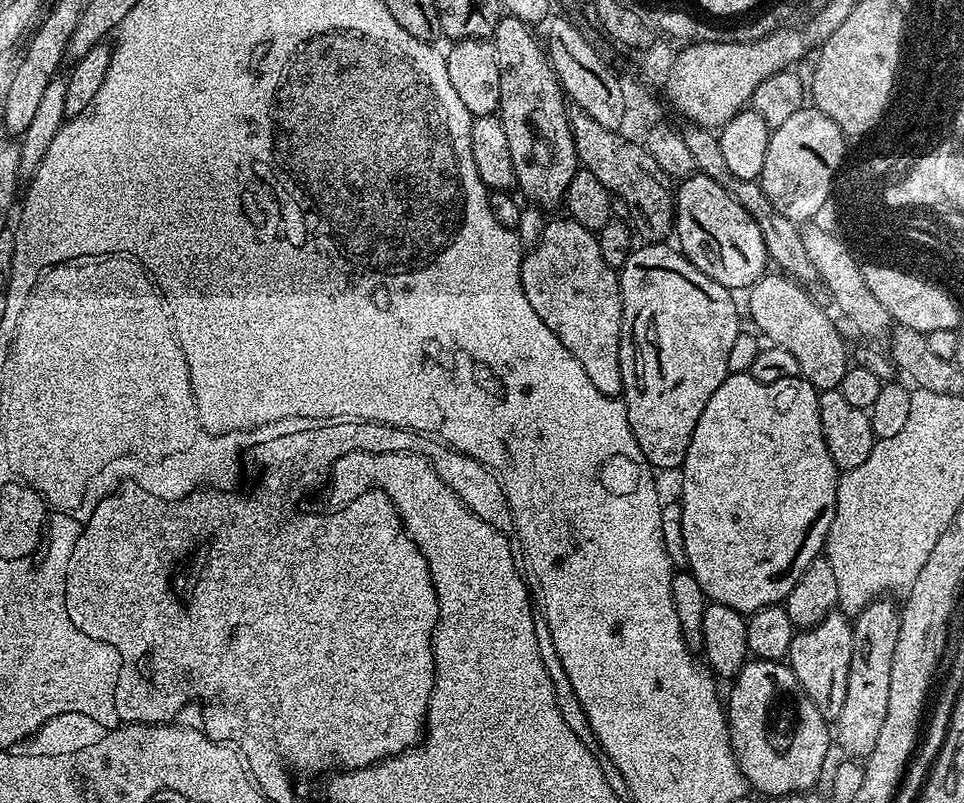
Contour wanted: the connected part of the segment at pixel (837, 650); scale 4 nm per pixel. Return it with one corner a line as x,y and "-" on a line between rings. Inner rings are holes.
839,610
828,613
827,618
813,628
797,631
790,642
786,663
798,678
802,690
818,706
818,714
829,722
835,722
842,714
846,702
846,678
850,674
850,654
852,653
852,624
849,617

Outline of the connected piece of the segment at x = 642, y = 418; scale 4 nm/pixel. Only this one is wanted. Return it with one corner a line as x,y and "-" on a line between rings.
644,242
642,244
644,245
641,248
640,245
633,247
632,252
626,258
624,267
618,272
620,297
622,298
622,330
620,331
620,369
624,383
622,399
630,418
630,430
634,434
638,446
642,446
642,454
648,459
648,463
656,470
660,470
660,468
679,469
686,458
686,450
690,446
694,426
698,426
698,418
702,418
702,410
706,410
706,402
710,402
710,394
714,394
714,390
718,390
718,386
722,386
724,379
730,375
728,370
730,349
734,346
734,338
738,338
742,331
742,325
740,325
742,312
741,309
740,312
736,309
730,289
714,282
714,278
702,274
702,270
698,270
698,266
690,263
683,252
675,247
667,248
667,243
664,242

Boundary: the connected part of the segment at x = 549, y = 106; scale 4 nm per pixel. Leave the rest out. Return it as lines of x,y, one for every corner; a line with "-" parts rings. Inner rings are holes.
501,15
496,23
496,30
490,39
498,54
498,74
500,75
500,106
498,115
502,130
506,130
506,142
510,142
510,158
514,162
516,175
515,187
521,188
536,206
560,204
568,192
570,178
578,170
574,138
568,124
569,105
566,103
564,90
556,79
556,71
548,61
547,51
532,37
533,29
524,24
517,16

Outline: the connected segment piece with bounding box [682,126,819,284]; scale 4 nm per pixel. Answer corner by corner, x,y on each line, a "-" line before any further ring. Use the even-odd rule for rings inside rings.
688,126
688,129
683,129
682,135
687,148
690,150
690,155
694,157
696,172
714,182
718,182
718,186
722,186
722,190
726,190
726,194
730,194
730,198
738,201
750,216
758,222
763,241
766,242
769,259
774,264
777,263
781,267
779,269
795,281
802,284
812,281
815,283
819,276
814,269
813,262
807,257
806,248
802,243
803,233
801,229
795,221
778,212
777,208
766,198
764,189
760,187
757,181
738,178
728,169
725,160
722,159
719,135
715,131
699,126
-
782,222
784,222
784,226
782,226

